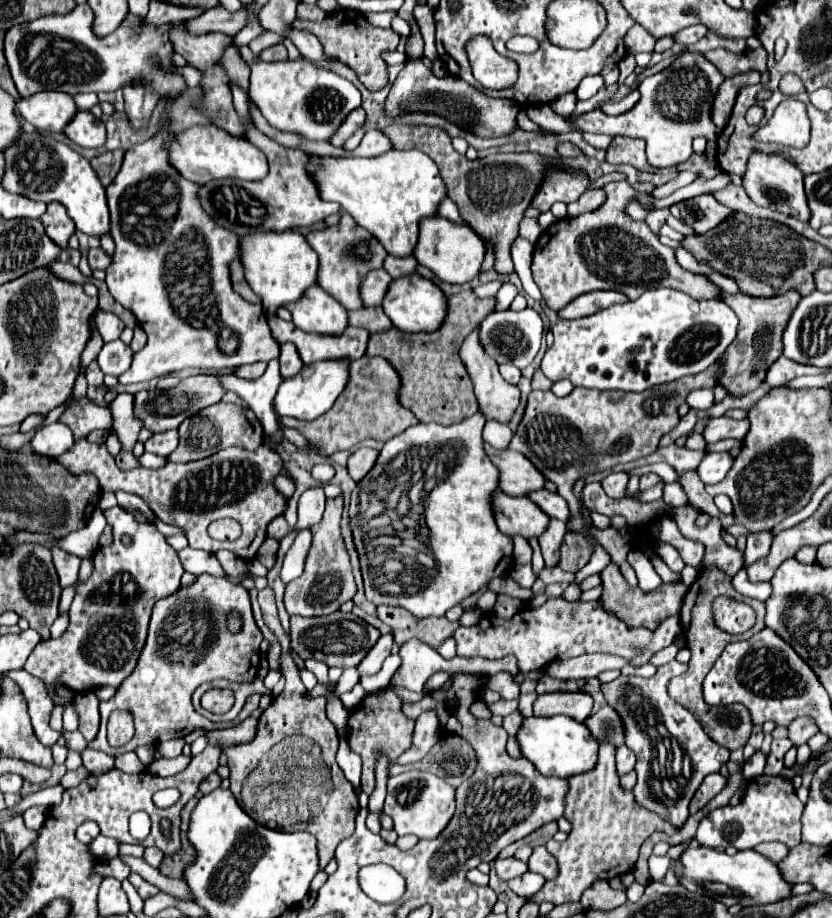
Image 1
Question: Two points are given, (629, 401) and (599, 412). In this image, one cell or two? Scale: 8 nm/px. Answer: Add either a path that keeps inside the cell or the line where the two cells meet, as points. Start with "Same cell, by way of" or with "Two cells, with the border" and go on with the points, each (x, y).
Same cell, by way of (614, 408)

